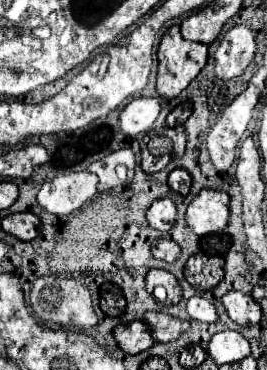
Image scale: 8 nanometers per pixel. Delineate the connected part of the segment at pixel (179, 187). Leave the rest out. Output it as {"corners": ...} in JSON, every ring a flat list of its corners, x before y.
{"corners":[[173,169,169,173,169,187,179,193,179,195,187,195,189,193,189,185,191,185,191,177,185,169]]}

